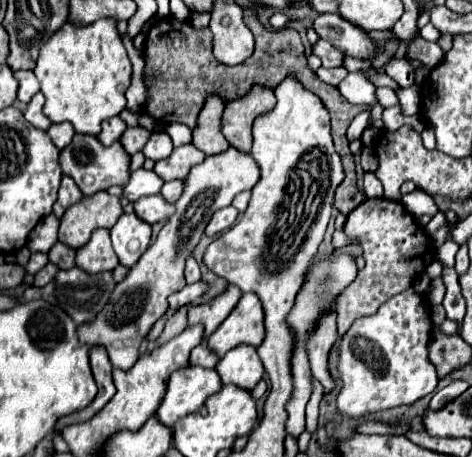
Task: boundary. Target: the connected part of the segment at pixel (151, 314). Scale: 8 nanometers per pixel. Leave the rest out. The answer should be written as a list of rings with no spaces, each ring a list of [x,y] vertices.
[[[232,145],[224,153],[210,155],[202,163],[194,165],[186,177],[184,195],[174,203],[174,215],[162,227],[158,239],[130,269],[128,277],[116,285],[108,307],[104,307],[102,315],[98,315],[96,323],[80,325],[80,341],[88,345],[104,345],[112,367],[120,367],[124,371],[130,369],[140,357],[142,341],[148,337],[152,325],[166,313],[168,297],[186,285],[184,259],[192,255],[210,217],[216,213],[216,209],[230,205],[238,193],[252,189],[258,179],[260,167],[252,155],[242,153]]]

